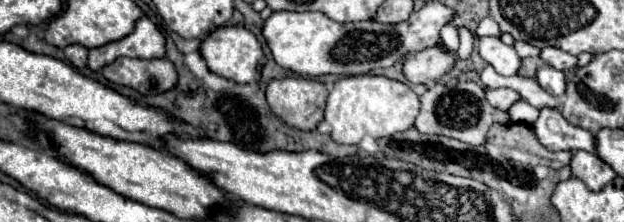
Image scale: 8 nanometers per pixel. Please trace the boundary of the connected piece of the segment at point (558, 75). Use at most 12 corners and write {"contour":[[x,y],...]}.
{"contour":[[555,67],[537,71],[537,83],[551,95],[563,97],[567,77]]}

